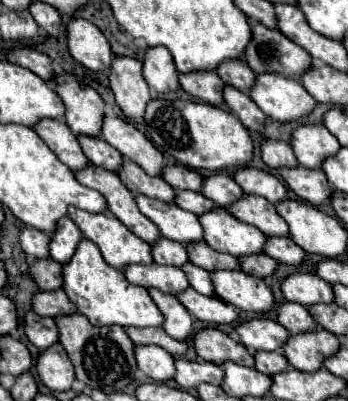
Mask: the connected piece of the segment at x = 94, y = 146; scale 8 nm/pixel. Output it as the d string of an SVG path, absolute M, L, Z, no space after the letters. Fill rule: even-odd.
M76 135L84 155L88 157L90 163L98 165L98 167L104 167L108 171L116 171L120 169L122 165L122 155L112 147L108 145L102 137L90 137L90 135Z

